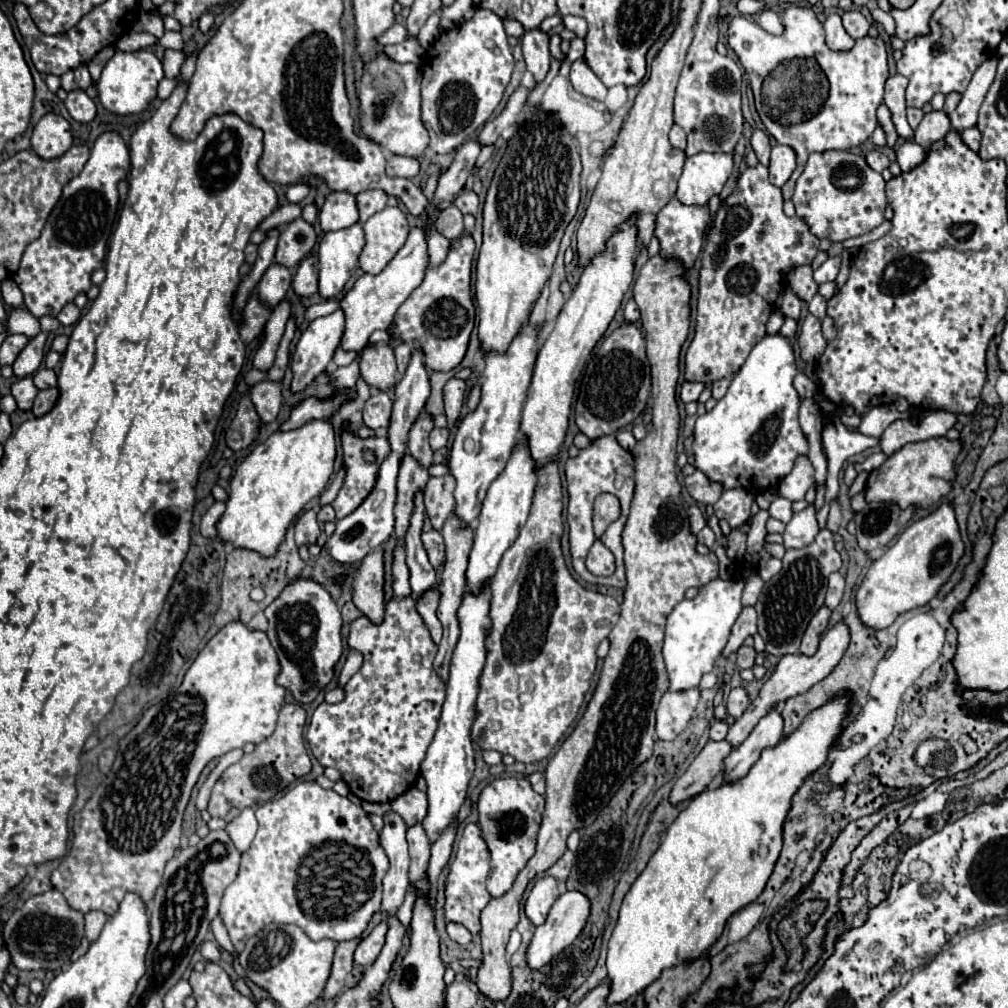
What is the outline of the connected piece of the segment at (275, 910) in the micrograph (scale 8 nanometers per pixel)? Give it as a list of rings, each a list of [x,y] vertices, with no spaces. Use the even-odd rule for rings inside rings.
[[[303,780],[285,796],[261,804],[255,816],[259,822],[257,836],[249,850],[241,854],[239,874],[227,886],[219,908],[219,918],[235,950],[241,952],[245,942],[267,924],[295,924],[311,940],[329,938],[341,942],[359,938],[381,906],[381,880],[389,868],[387,854],[379,844],[379,834],[361,804],[339,796],[335,790],[323,790],[313,780]]]

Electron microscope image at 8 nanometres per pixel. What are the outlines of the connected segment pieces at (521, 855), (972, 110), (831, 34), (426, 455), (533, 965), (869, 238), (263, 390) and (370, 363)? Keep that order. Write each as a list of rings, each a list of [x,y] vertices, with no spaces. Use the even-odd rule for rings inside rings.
[[[499,778],[493,780],[479,796],[479,826],[491,852],[491,874],[487,880],[487,892],[491,898],[503,896],[515,882],[517,874],[525,868],[535,854],[535,838],[541,824],[545,800],[535,794],[527,778]]]
[[[993,56],[993,58],[989,58],[987,62],[983,62],[975,70],[975,74],[973,74],[967,90],[961,96],[959,106],[955,108],[955,112],[951,112],[951,126],[957,132],[961,132],[961,130],[971,128],[971,126],[977,124],[977,112],[979,112],[979,106],[981,106],[987,90],[989,90],[989,84],[995,78],[997,62],[999,62],[999,58]]]
[[[831,14],[827,20],[825,20],[825,40],[827,40],[827,46],[831,50],[851,50],[855,46],[855,40],[845,32],[843,24],[841,24],[841,16],[837,14]]]
[[[423,410],[409,432],[409,454],[423,466],[429,468],[433,462],[433,450],[429,448],[427,436],[433,430],[433,418]]]
[[[565,892],[557,898],[557,902],[551,906],[549,916],[545,920],[543,926],[537,926],[529,946],[527,946],[527,966],[531,970],[539,970],[541,966],[545,966],[553,956],[557,956],[563,948],[567,948],[569,944],[573,944],[573,940],[581,934],[585,922],[589,916],[589,900],[581,894],[581,892]]]
[[[885,220],[881,226],[877,226],[875,230],[871,230],[871,232],[867,232],[867,234],[863,234],[861,236],[861,244],[867,244],[867,242],[873,242],[873,240],[877,240],[877,238],[881,238],[883,234],[887,234],[891,230],[891,220]]]
[[[263,380],[253,386],[251,390],[251,402],[255,404],[255,410],[259,414],[261,424],[269,424],[277,418],[279,408],[283,404],[281,398],[281,382],[269,382]]]
[[[387,344],[381,346],[371,346],[365,348],[365,352],[361,354],[361,378],[379,390],[391,390],[395,386],[395,374],[397,374],[397,366],[395,366],[395,356],[393,356],[393,348]]]

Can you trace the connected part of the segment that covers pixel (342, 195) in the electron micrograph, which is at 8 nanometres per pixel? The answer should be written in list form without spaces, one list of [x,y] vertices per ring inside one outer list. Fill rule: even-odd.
[[[331,192],[319,210],[319,224],[323,232],[341,230],[353,226],[359,220],[355,206],[355,194],[351,192]]]

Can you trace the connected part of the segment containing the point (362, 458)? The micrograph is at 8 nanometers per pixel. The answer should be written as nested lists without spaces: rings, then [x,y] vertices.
[[[343,432],[341,448],[343,448],[343,464],[345,464],[345,482],[343,482],[337,498],[331,504],[337,512],[337,518],[345,518],[347,514],[351,514],[365,500],[365,496],[371,492],[371,488],[375,486],[377,470],[389,454],[389,442],[387,442],[387,438],[379,438],[379,436],[359,438],[353,432]]]

